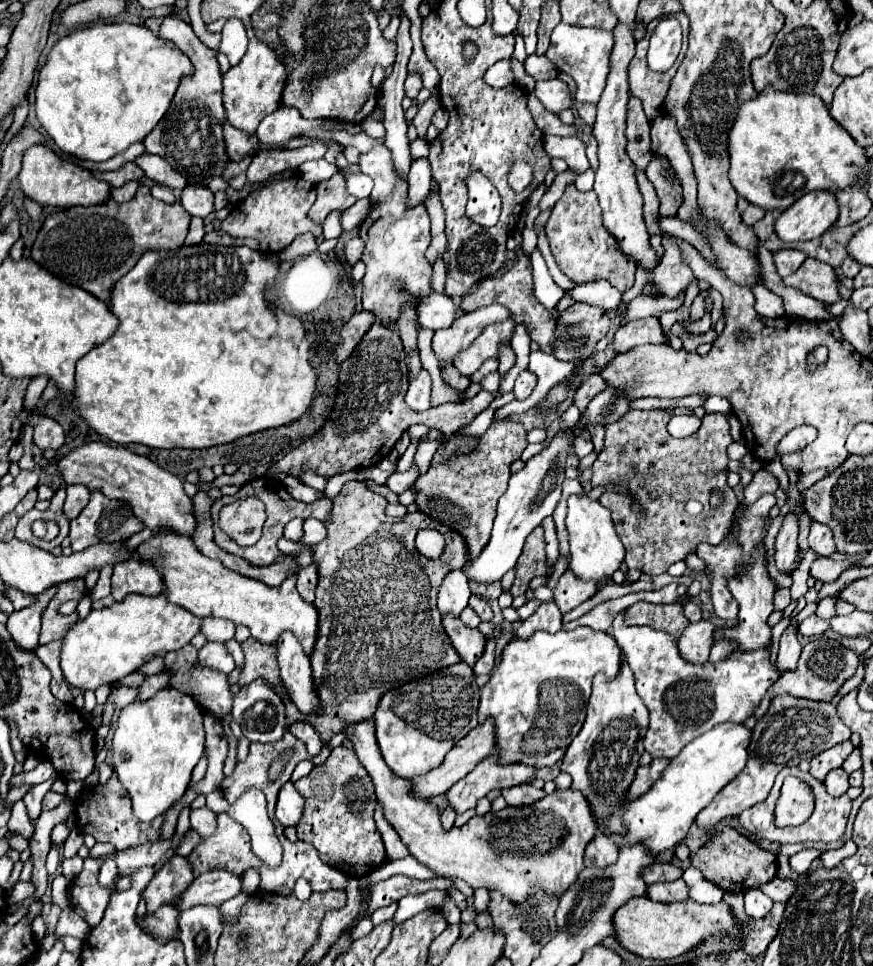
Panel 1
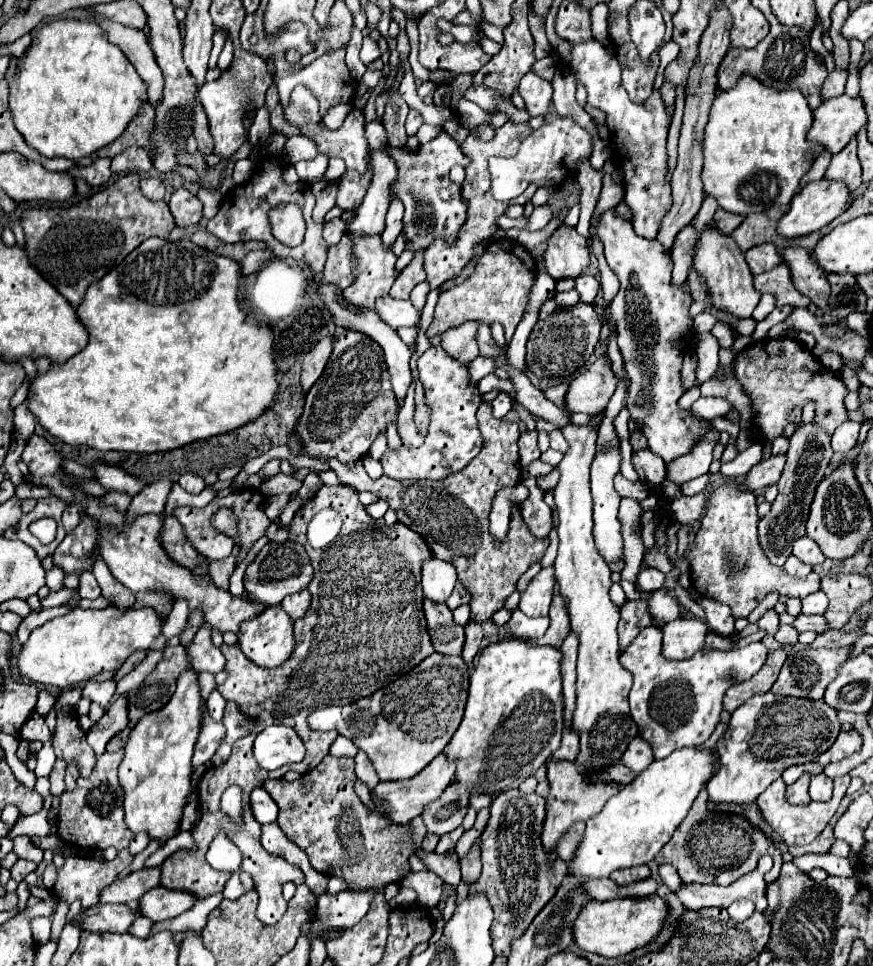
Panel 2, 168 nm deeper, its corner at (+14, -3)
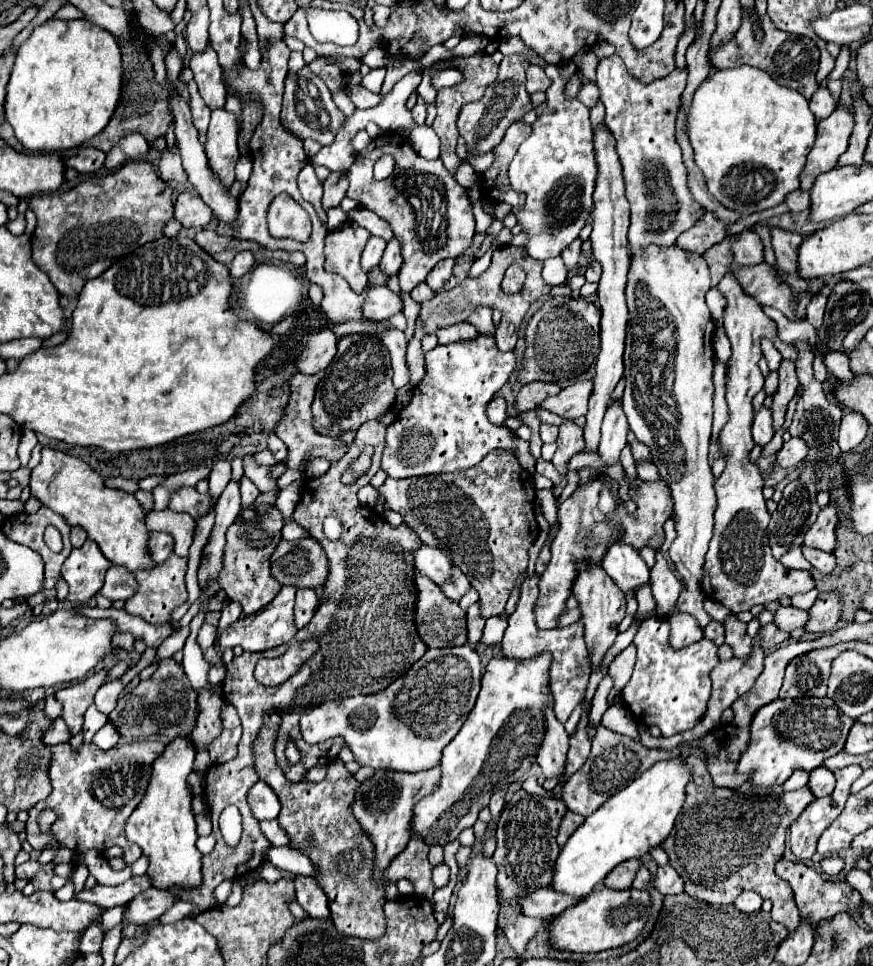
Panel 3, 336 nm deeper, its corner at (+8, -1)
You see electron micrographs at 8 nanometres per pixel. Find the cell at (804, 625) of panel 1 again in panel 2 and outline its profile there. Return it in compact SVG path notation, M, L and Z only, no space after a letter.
M781 624L779 630L777 630L777 634L775 634L775 640L779 644L783 644L783 646L787 646L787 644L793 646L799 640L799 632L793 626L789 626L789 624Z

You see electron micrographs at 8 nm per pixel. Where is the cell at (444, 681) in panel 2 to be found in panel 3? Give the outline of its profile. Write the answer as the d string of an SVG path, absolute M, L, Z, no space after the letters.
M469 644L427 650L389 688L345 700L327 700L301 716L301 734L309 744L343 734L361 766L421 772L439 764L441 750L461 730L481 686L481 662Z

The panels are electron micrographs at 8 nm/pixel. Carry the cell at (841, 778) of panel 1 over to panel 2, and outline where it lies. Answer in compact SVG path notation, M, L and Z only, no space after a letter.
M817 774L811 778L811 788L809 788L811 800L827 802L831 798L831 792L833 792L833 780L831 778L827 778L825 774Z

